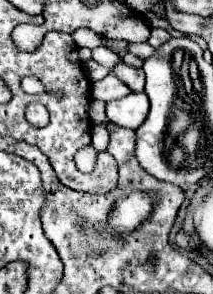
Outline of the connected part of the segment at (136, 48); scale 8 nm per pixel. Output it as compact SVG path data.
M129 43L127 51L141 57L143 59L146 59L150 57L150 55L154 54L155 49L148 43Z

